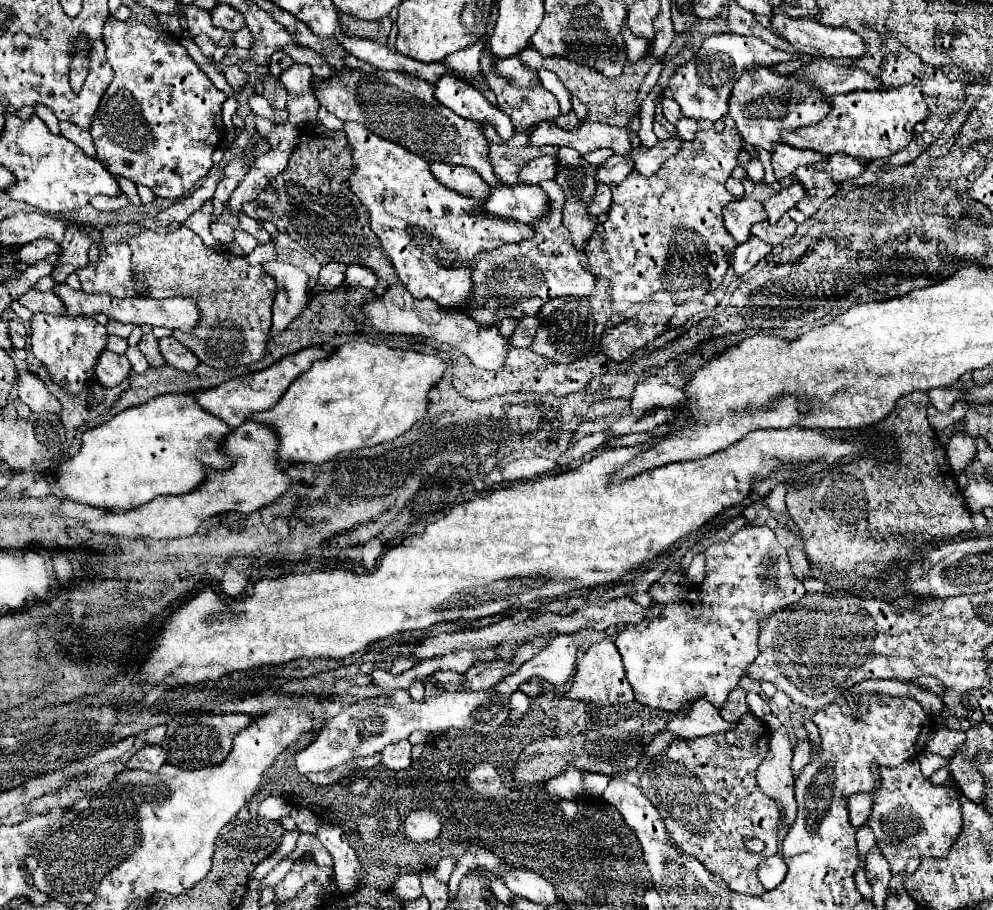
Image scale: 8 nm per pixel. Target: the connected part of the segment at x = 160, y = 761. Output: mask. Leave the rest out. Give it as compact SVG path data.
M146 745L140 751L134 753L132 759L128 759L128 769L144 769L148 773L158 773L158 769L166 763L166 753L158 745Z

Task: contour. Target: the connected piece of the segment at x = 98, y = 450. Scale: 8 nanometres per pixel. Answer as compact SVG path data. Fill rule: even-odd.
M194 393L158 395L142 405L124 409L106 425L86 431L80 451L56 469L56 483L66 499L116 513L140 507L158 495L186 495L202 485L206 469L230 469L232 461L222 453L222 443L230 433L232 429L222 419L210 415L198 405Z

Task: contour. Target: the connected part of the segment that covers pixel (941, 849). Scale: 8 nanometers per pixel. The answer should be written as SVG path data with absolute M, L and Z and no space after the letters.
M914 759L898 767L878 767L880 787L874 791L874 809L868 819L868 827L874 831L876 847L890 863L892 873L906 869L907 861L914 857L942 859L962 831L960 793L956 785L932 785L920 771L920 763Z

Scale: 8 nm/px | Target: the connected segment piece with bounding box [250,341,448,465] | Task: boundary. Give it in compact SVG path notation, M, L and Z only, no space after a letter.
M350 341L340 345L328 359L316 361L306 373L294 379L276 407L266 409L250 419L260 421L262 425L272 425L278 431L280 461L322 465L326 461L332 461L342 451L356 451L392 441L406 433L416 421L424 419L428 407L428 391L440 381L446 367L448 363L436 355L424 355L410 349L392 349L384 343L372 345Z

